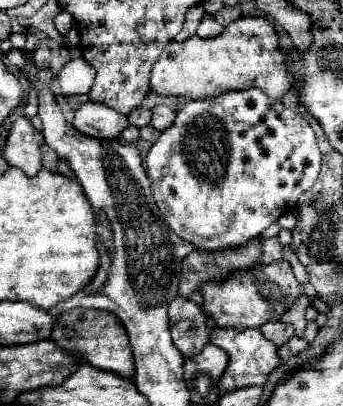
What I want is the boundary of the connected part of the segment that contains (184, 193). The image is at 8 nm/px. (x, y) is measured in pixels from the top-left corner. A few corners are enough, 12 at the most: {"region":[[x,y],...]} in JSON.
{"region":[[262,89],[180,107],[156,207],[196,251],[244,247],[320,173]]}

